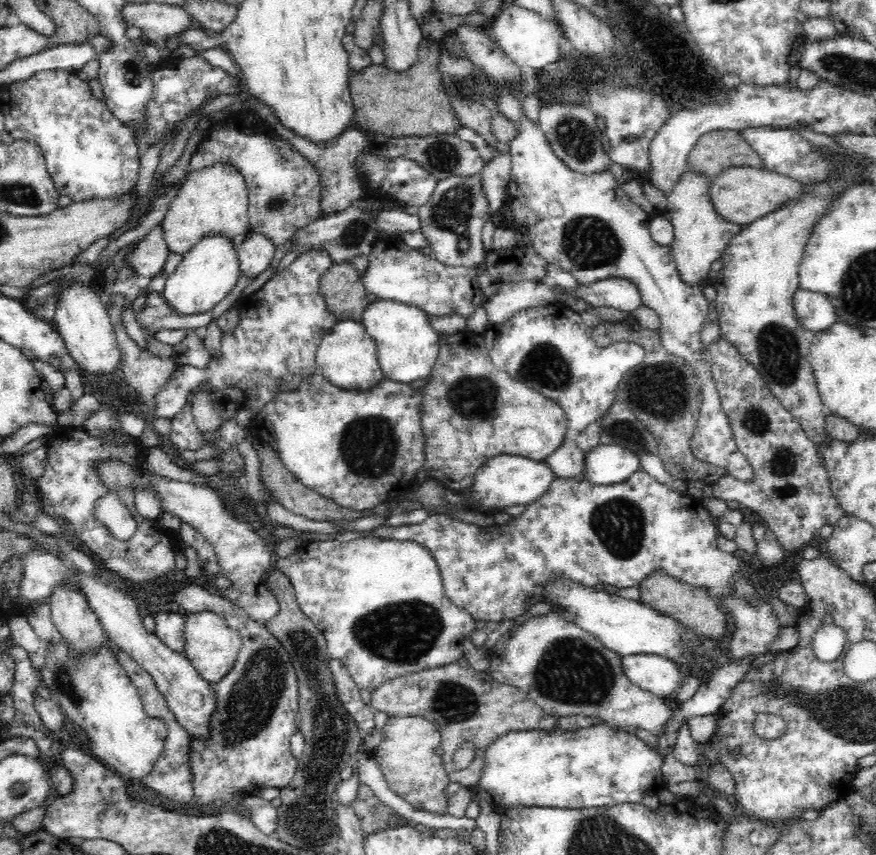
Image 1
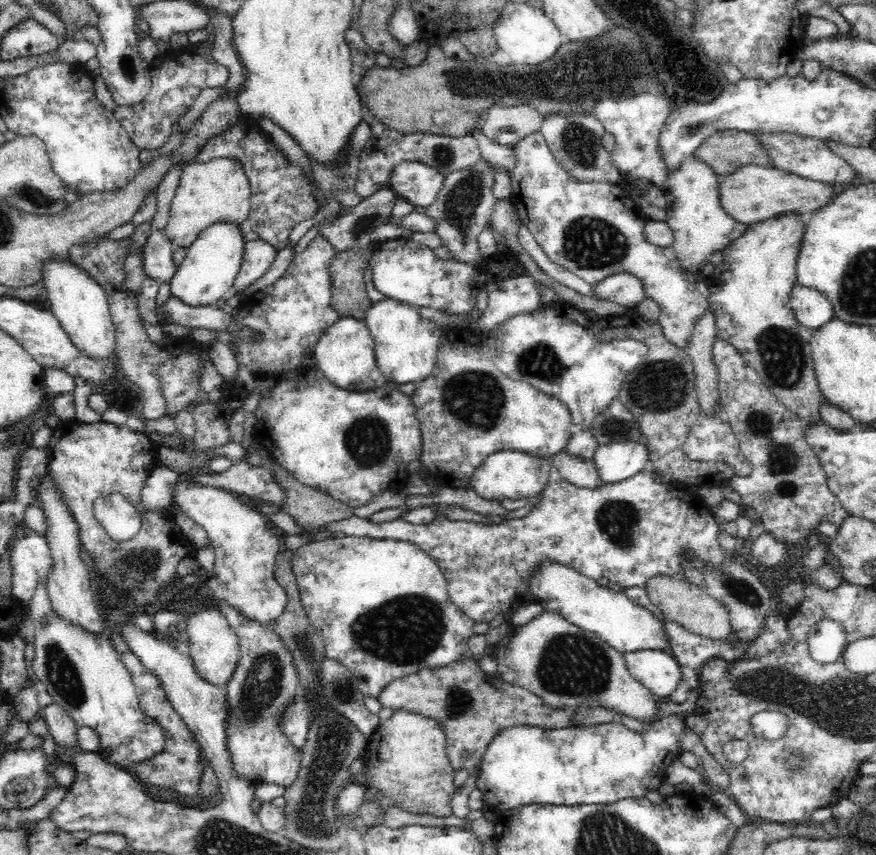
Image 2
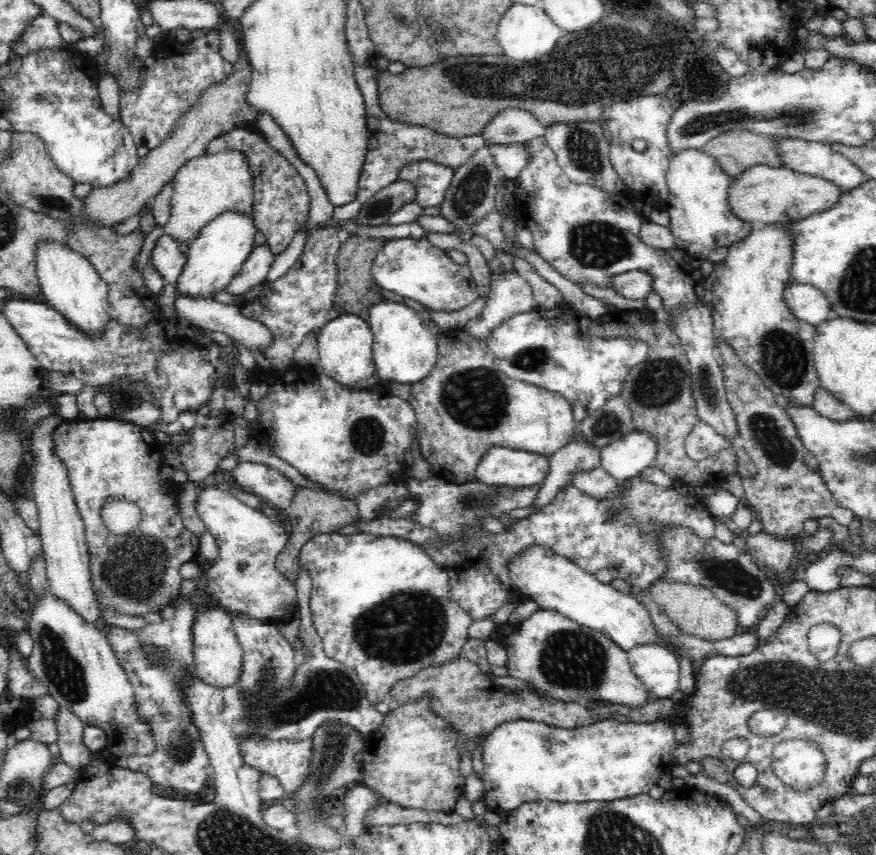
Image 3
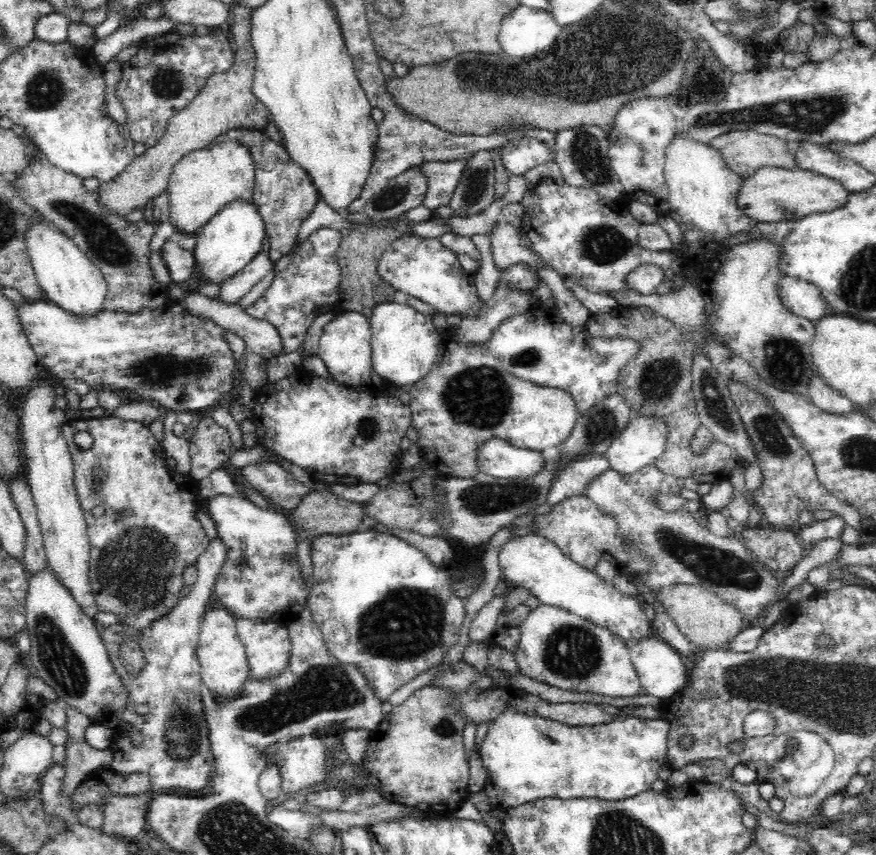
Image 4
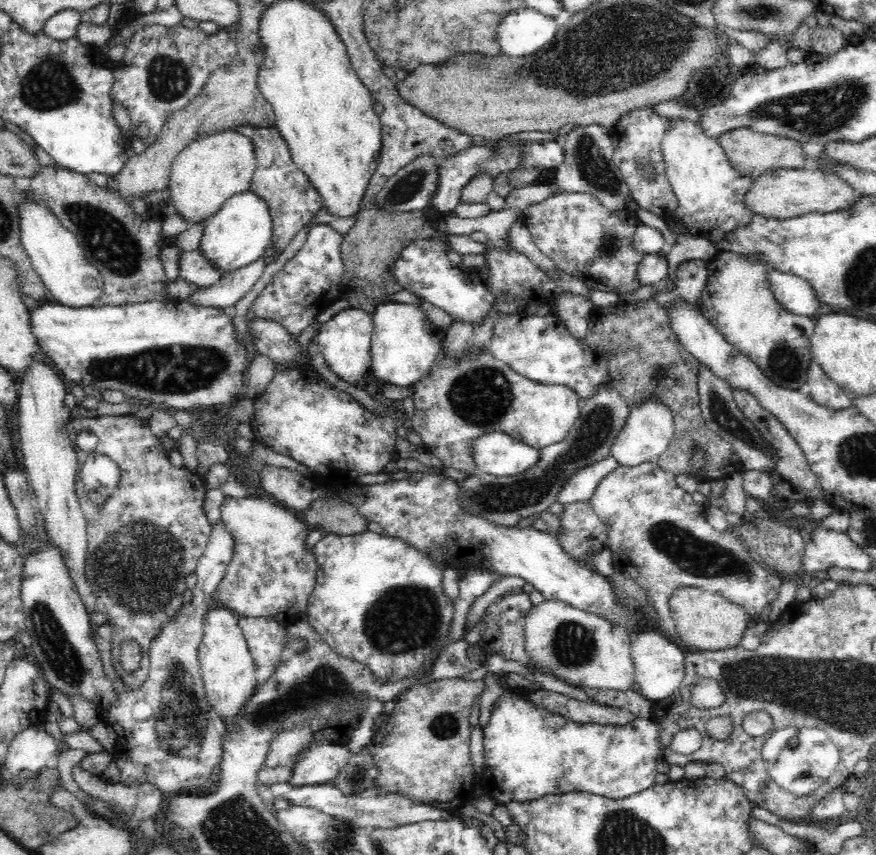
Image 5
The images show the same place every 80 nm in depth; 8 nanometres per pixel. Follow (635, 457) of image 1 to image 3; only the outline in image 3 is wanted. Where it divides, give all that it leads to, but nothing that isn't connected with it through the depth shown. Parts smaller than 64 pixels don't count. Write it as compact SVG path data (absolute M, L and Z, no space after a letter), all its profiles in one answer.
M634 427L600 449L601 467L616 480L634 480L657 457L658 435Z

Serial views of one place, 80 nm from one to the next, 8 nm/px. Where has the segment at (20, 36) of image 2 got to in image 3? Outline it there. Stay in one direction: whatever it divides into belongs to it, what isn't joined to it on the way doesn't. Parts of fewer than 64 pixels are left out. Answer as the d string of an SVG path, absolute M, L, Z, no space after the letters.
M40 14L33 18L32 24L26 28L24 38L14 48L11 58L42 47L62 46L63 44L57 19L52 18L50 15Z

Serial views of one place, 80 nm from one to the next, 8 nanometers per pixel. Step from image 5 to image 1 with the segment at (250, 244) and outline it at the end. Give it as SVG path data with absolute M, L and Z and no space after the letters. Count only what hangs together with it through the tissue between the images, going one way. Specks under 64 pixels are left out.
M210 232L192 246L184 259L165 282L161 295L164 302L173 306L177 314L198 314L199 311L212 310L241 276L238 250L234 247L233 238L223 236L221 232Z

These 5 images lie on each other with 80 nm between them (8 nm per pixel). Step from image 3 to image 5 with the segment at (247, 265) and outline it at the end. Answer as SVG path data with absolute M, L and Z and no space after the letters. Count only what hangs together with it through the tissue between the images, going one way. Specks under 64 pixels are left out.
M260 258L249 266L226 273L212 286L194 288L188 302L203 307L228 309L229 306L234 306L256 284L266 266L265 260Z

